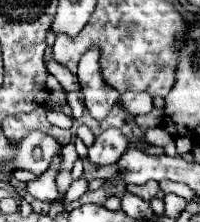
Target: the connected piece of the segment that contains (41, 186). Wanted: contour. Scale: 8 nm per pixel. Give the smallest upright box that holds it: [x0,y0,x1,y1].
[25,154,63,203]

